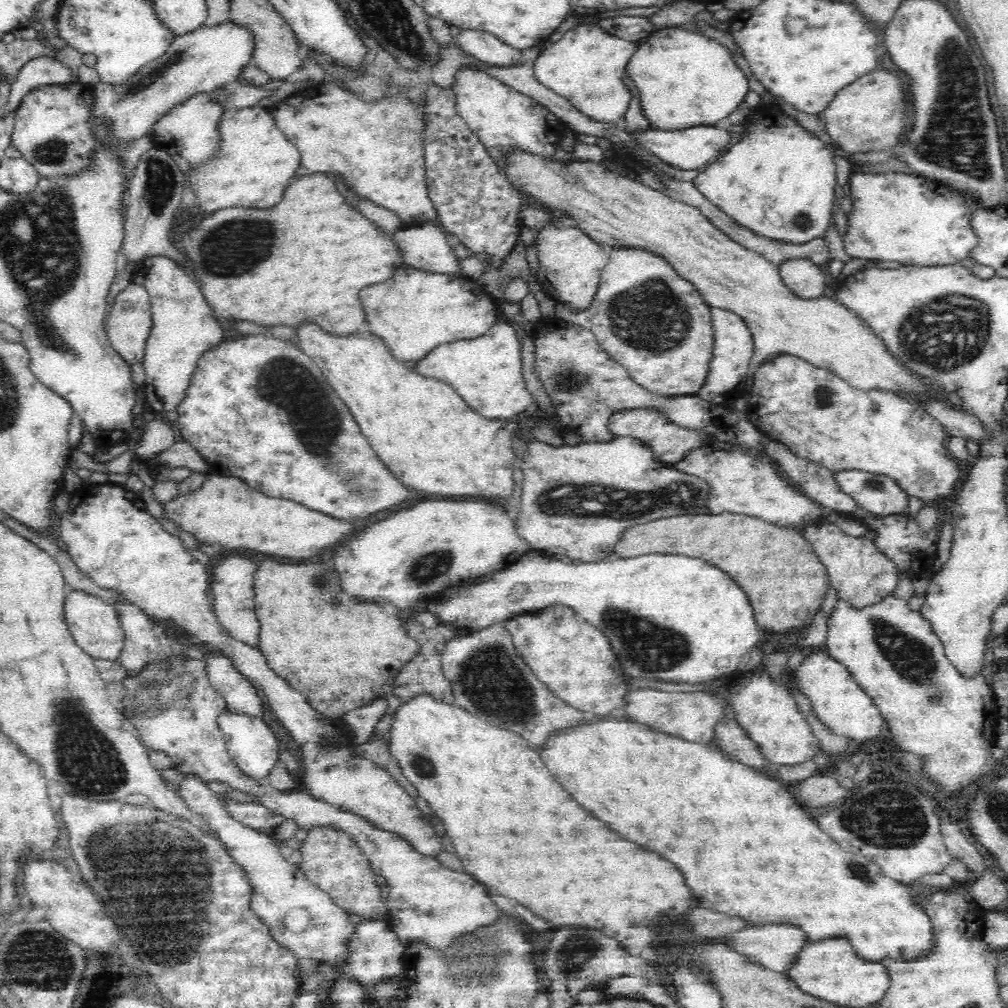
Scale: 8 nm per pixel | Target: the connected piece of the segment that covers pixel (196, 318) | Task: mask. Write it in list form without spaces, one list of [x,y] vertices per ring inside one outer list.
[[[161,254],[136,263],[132,270],[131,282],[142,285],[149,292],[154,324],[142,362],[147,377],[144,384],[145,406],[163,413],[176,410],[180,400],[186,396],[186,388],[202,352],[221,344],[225,338],[220,321],[208,305],[202,289],[184,270],[174,260]]]

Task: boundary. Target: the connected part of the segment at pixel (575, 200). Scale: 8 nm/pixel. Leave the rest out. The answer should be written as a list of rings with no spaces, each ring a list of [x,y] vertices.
[[[522,151],[509,156],[507,180],[520,193],[529,192],[529,196],[534,200],[544,202],[546,206],[552,206],[556,211],[568,212],[571,218],[578,222],[578,227],[602,245],[643,248],[665,258],[682,278],[689,280],[700,290],[708,306],[732,310],[732,313],[742,317],[754,337],[755,346],[748,377],[756,375],[768,360],[768,356],[789,354],[807,360],[814,367],[818,366],[835,373],[850,386],[862,388],[864,391],[878,389],[894,393],[905,392],[914,394],[920,402],[935,399],[936,394],[940,393],[941,389],[938,389],[930,379],[926,380],[926,377],[916,375],[906,367],[906,364],[902,364],[888,351],[884,341],[878,339],[872,328],[844,304],[838,303],[832,295],[827,293],[822,294],[820,298],[800,298],[786,286],[778,264],[774,264],[760,252],[748,250],[739,242],[732,240],[710,222],[699,208],[678,201],[671,194],[658,192],[630,177],[606,171],[602,165],[596,163],[572,160],[564,166],[555,160],[542,159],[538,155]]]

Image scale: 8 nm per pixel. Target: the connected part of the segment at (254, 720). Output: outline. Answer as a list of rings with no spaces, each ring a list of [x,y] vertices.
[[[226,710],[219,716],[218,724],[236,767],[250,779],[260,781],[261,784],[266,782],[271,770],[279,764],[278,740],[268,723],[258,717],[230,713]]]

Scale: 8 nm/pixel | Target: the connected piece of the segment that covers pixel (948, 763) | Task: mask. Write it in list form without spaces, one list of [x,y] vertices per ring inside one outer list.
[[[894,593],[886,596],[884,600],[876,604],[870,604],[870,606],[864,608],[854,608],[849,602],[842,600],[841,597],[838,596],[832,612],[828,614],[826,625],[828,625],[828,632],[823,648],[830,656],[833,656],[838,662],[847,666],[854,680],[866,691],[868,696],[871,696],[874,704],[881,710],[883,719],[888,725],[890,732],[892,732],[892,740],[895,742],[895,748],[901,752],[913,752],[914,754],[923,756],[923,759],[926,760],[924,770],[926,770],[926,774],[930,776],[930,780],[938,782],[946,794],[958,798],[958,792],[966,790],[968,786],[974,786],[974,782],[982,780],[986,774],[988,774],[988,776],[995,774],[999,762],[990,755],[990,748],[995,745],[994,728],[996,728],[996,722],[1000,716],[992,688],[988,686],[988,682],[986,682],[986,678],[982,674],[966,678],[956,671],[956,667],[950,663],[950,660],[948,660],[948,657],[945,655],[943,642],[940,640],[940,637],[935,634],[930,621],[922,616],[921,611],[913,610],[908,605],[908,600],[898,598]]]

